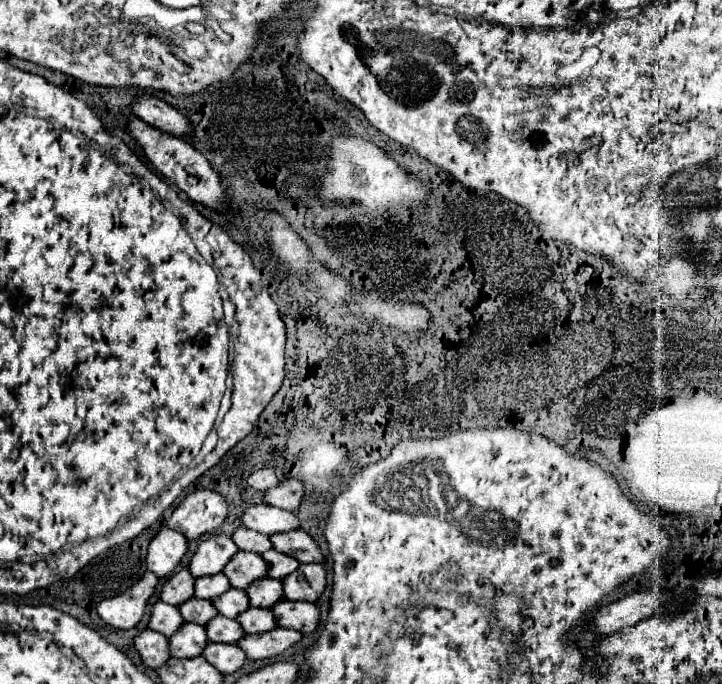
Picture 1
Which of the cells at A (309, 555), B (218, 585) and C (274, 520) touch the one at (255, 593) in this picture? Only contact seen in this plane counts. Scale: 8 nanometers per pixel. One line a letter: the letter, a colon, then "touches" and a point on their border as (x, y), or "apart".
A: apart
B: apart
C: apart

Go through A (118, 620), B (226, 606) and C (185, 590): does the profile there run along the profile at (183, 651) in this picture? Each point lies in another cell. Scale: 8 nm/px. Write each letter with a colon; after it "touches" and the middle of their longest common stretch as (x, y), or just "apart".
A: apart
B: apart
C: apart

